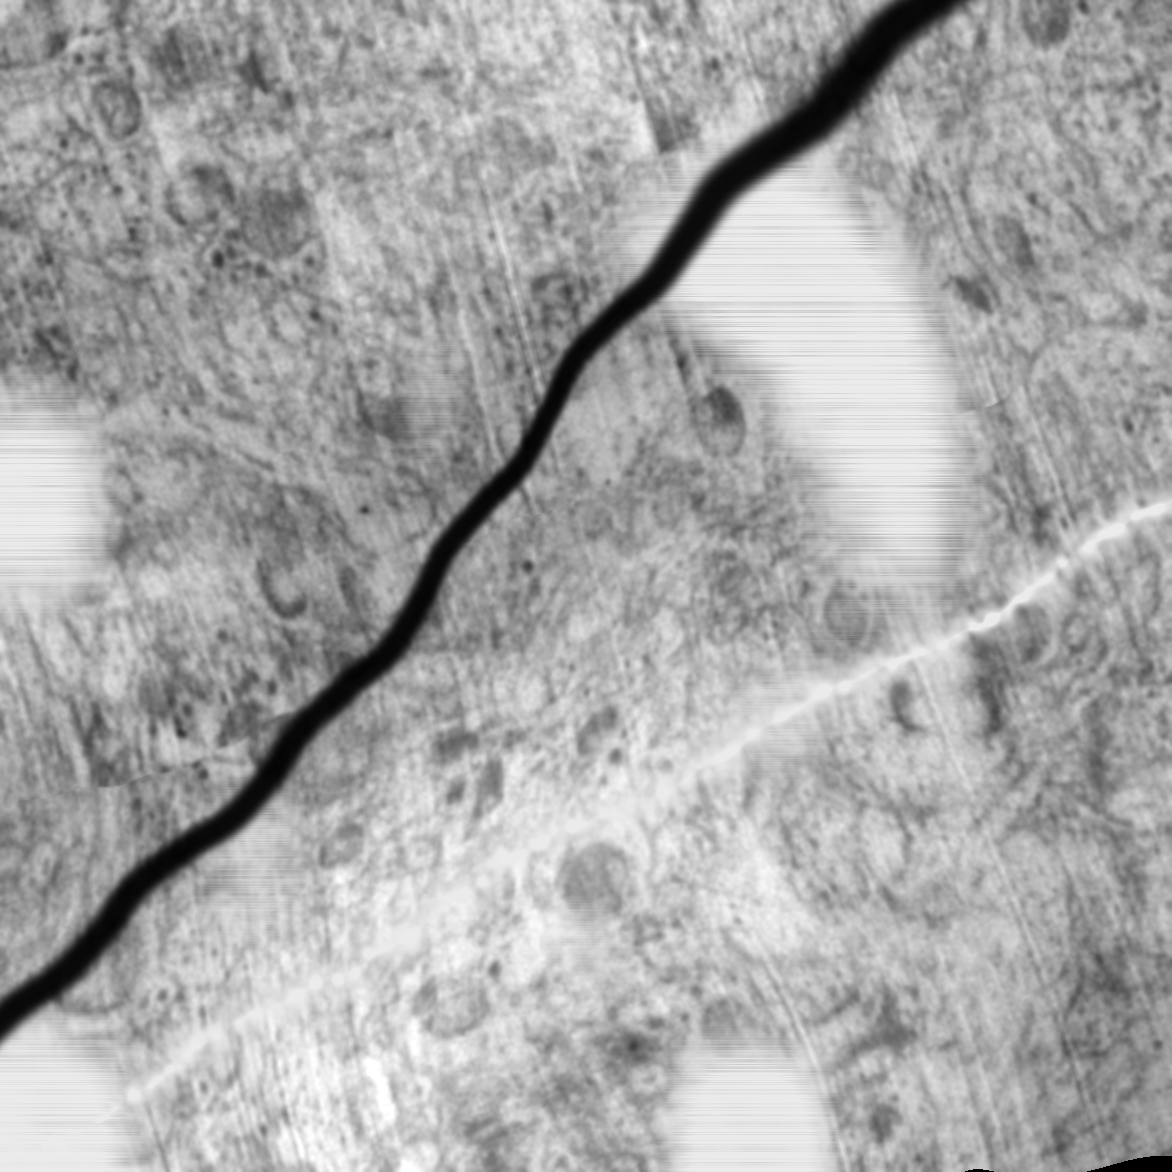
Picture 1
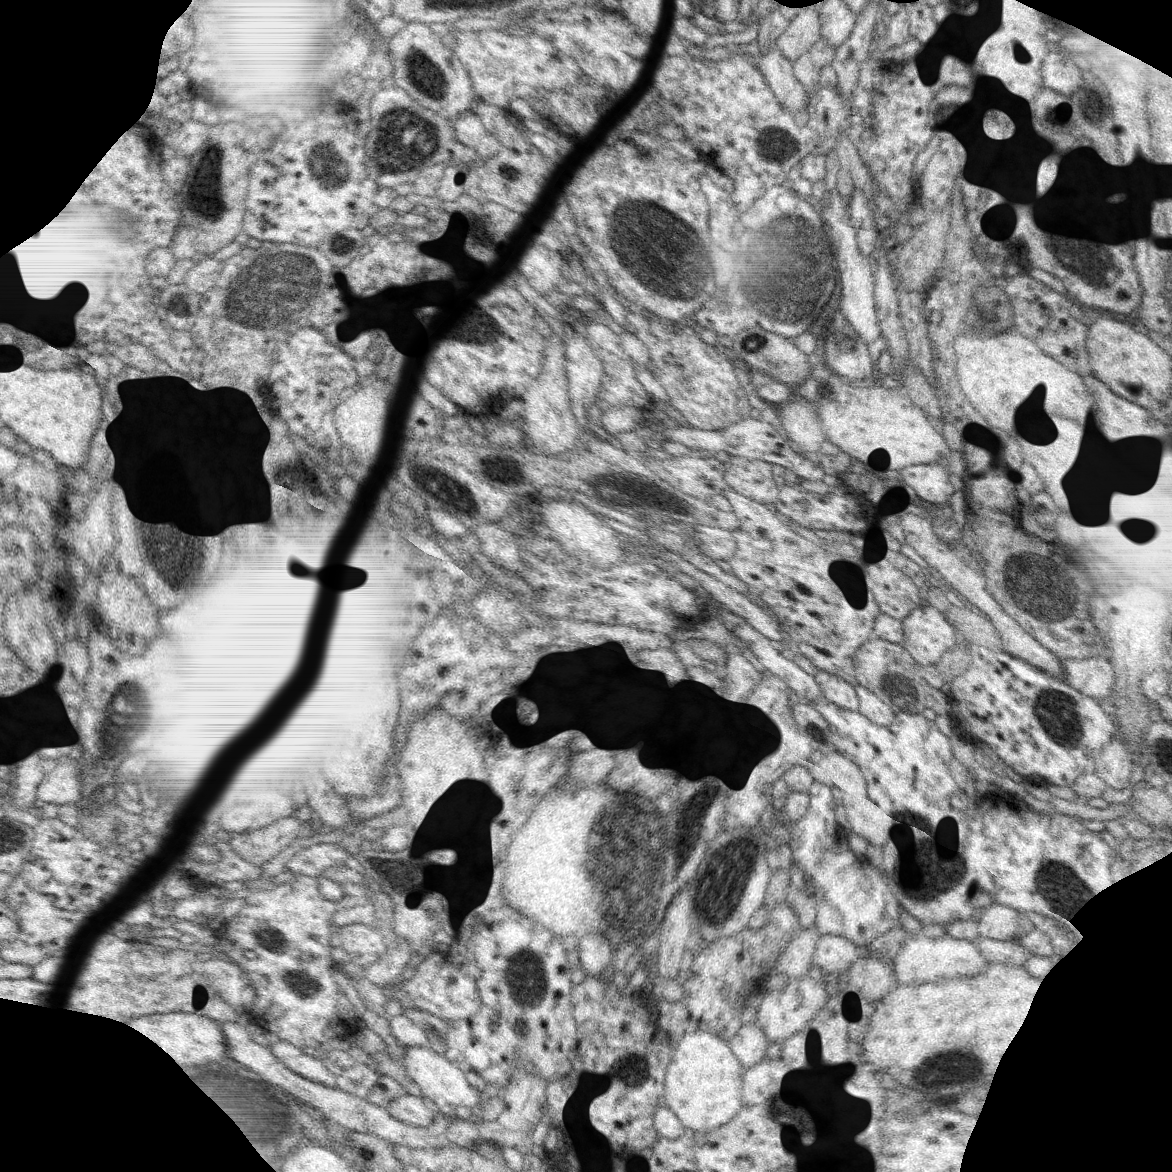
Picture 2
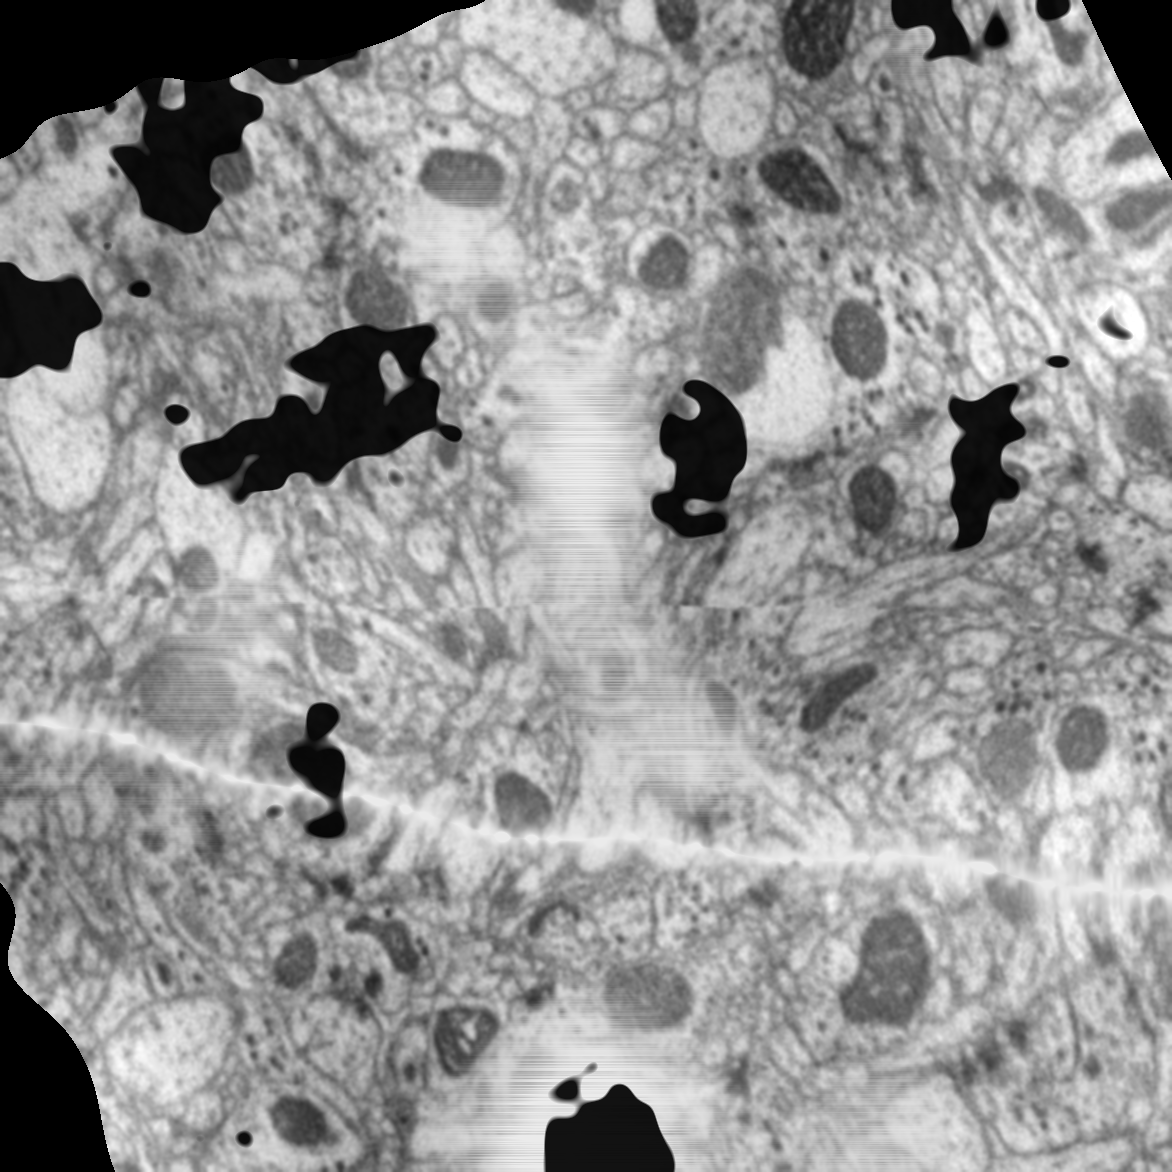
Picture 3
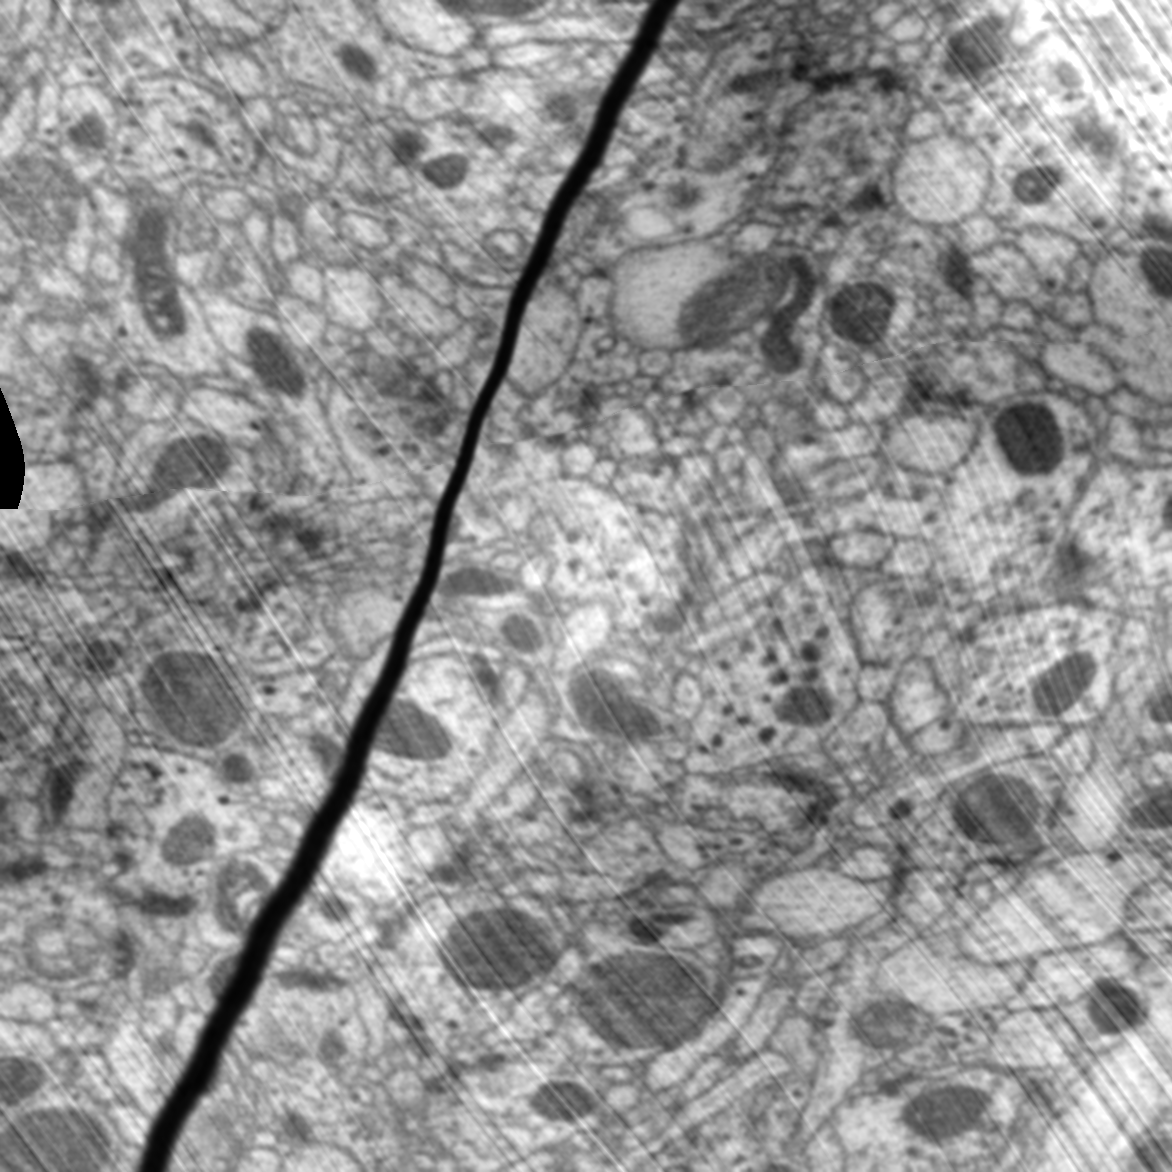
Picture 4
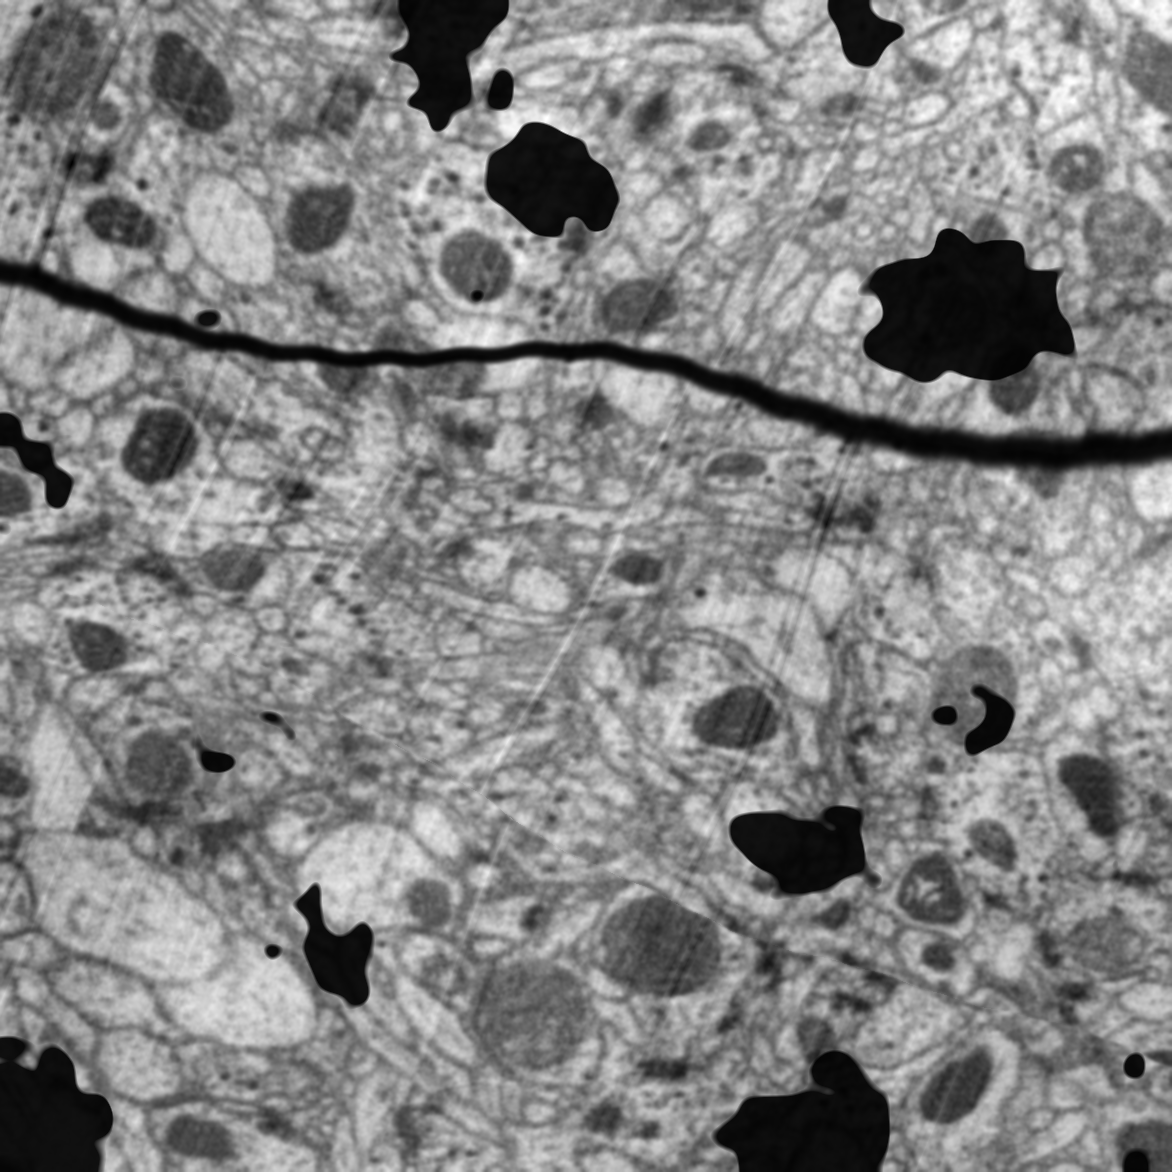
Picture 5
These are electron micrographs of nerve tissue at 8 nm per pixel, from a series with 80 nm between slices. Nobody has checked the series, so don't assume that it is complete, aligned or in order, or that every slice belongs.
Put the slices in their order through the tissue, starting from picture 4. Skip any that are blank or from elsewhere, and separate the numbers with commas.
4, 2, 5, 3, 1

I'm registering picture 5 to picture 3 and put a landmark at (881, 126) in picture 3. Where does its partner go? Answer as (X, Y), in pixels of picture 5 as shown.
(299, 89)

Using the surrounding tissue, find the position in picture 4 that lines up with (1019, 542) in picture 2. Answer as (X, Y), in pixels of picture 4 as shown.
(965, 845)

